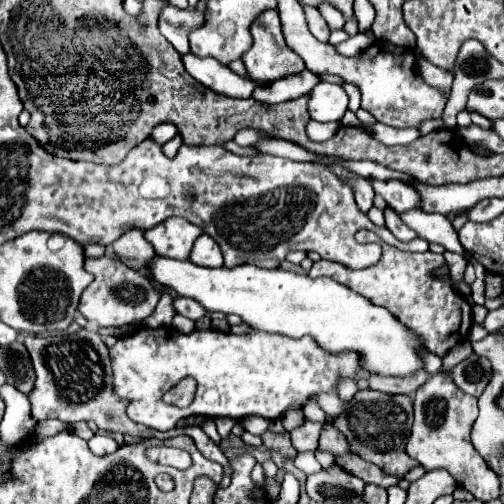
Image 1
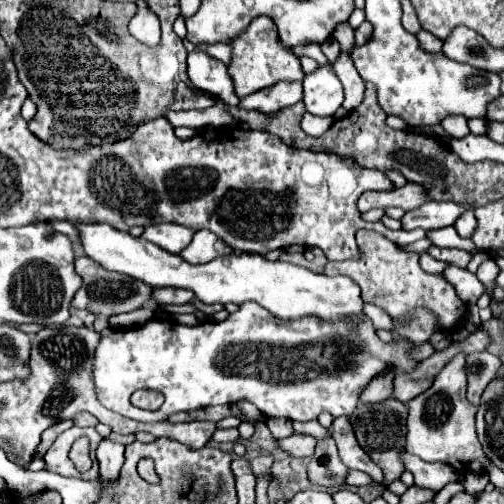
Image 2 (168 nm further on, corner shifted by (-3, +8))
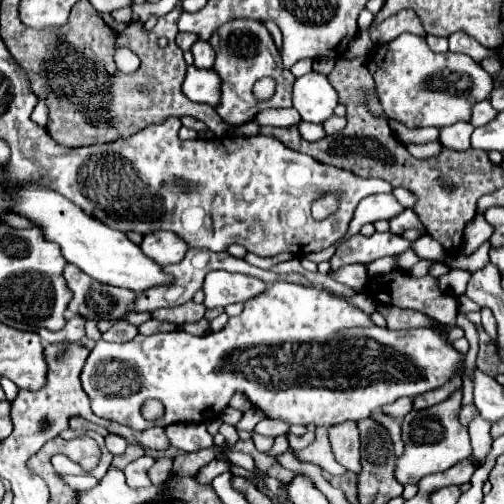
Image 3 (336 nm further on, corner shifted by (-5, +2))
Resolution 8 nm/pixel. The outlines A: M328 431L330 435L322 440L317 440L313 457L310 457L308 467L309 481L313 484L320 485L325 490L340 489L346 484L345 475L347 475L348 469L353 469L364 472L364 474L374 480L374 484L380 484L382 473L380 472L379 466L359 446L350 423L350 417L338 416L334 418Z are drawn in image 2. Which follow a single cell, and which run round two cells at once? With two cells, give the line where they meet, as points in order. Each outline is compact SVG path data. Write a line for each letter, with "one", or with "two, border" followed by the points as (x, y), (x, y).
A: two, border (330, 434), (335, 442), (338, 458), (348, 468)

